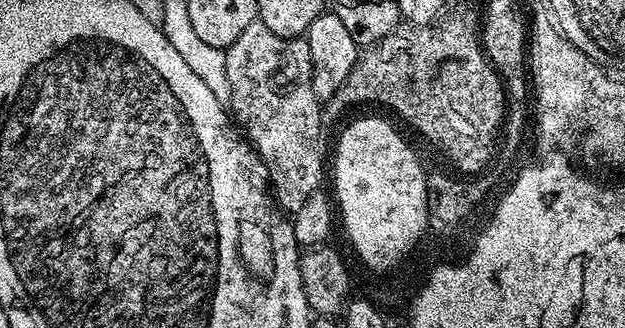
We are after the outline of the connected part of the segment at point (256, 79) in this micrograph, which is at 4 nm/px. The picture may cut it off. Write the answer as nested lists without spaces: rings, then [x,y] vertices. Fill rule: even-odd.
[[[256,19],[225,50],[225,75],[229,75],[230,112],[265,163],[276,205],[287,215],[301,211],[305,199],[320,192],[322,186],[319,184],[323,181],[325,122],[321,103],[317,95],[313,95],[306,40],[276,35],[263,21]]]

